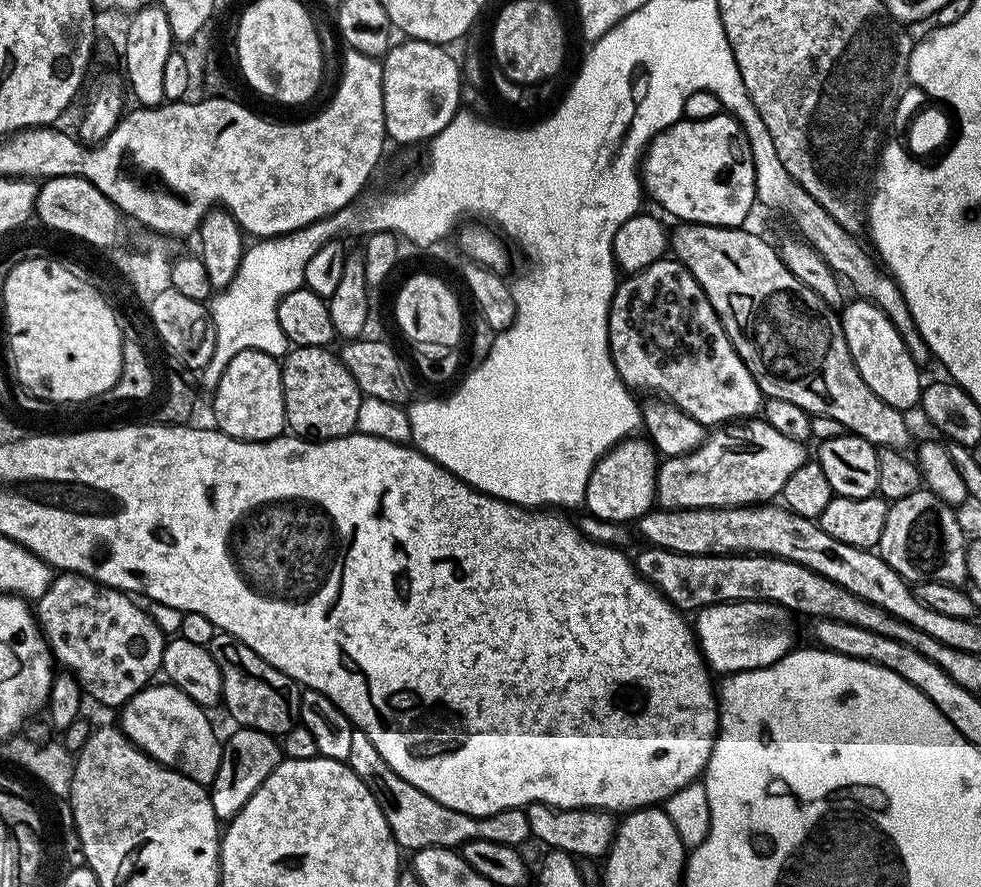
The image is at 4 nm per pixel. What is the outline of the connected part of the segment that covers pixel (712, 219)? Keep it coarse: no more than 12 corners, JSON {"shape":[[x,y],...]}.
{"shape":[[732,116],[648,144],[642,188],[680,222],[739,228],[754,144]]}

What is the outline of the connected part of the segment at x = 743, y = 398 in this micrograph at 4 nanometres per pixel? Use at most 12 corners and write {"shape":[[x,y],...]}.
{"shape":[[675,258],[617,283],[608,348],[625,386],[699,424],[764,393]]}

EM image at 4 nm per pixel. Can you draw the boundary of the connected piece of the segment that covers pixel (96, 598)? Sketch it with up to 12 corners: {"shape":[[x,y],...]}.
{"shape":[[77,572],[34,604],[55,663],[113,710],[157,679],[147,607]]}

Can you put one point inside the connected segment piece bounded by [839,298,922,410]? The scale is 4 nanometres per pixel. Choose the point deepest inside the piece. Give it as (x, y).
(878, 351)

